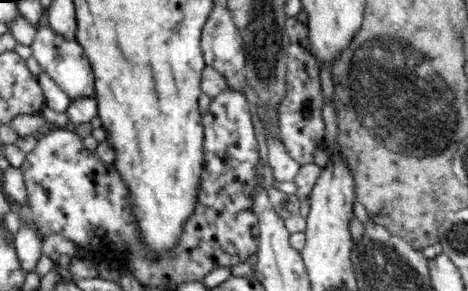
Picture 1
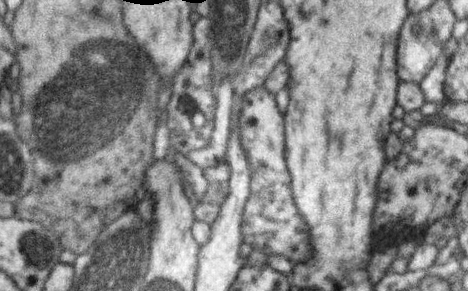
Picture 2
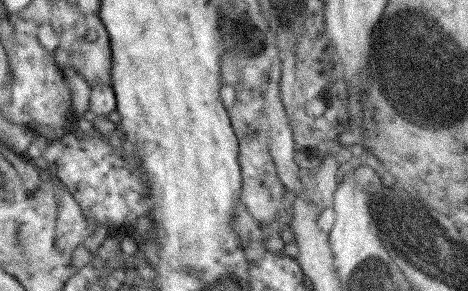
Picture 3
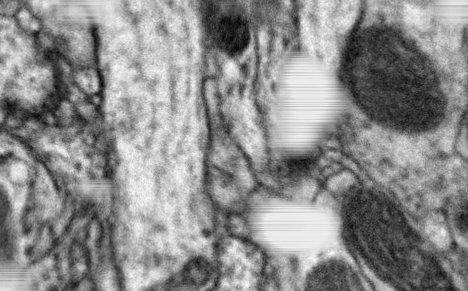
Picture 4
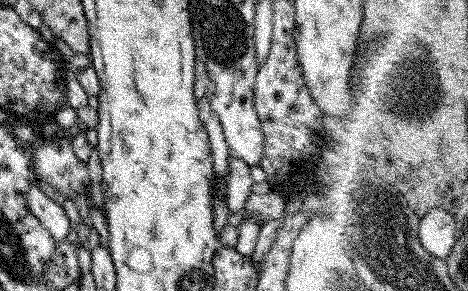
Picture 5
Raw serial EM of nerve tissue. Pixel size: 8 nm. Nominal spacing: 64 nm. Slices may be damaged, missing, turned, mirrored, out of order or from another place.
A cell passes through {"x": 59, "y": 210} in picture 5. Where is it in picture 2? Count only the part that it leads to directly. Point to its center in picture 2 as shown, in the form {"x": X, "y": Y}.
{"x": 467, "y": 218}

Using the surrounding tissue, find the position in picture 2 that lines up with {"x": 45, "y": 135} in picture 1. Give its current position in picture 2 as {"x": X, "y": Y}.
{"x": 450, "y": 121}

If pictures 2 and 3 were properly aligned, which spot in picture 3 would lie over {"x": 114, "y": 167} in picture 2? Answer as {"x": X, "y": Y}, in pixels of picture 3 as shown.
{"x": 401, "y": 145}

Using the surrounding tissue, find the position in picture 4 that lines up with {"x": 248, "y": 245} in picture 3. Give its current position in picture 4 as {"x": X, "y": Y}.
{"x": 214, "y": 230}

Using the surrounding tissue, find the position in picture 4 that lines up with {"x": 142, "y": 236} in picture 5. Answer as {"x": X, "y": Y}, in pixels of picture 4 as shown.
{"x": 143, "y": 225}

